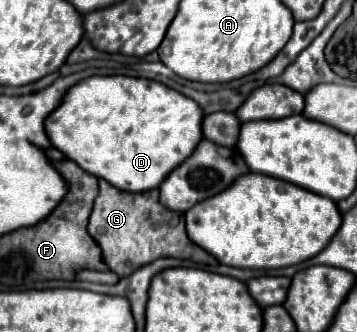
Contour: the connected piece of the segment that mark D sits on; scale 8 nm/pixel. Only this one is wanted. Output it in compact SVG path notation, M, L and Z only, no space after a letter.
M93 75L75 83L73 89L63 95L59 107L47 115L45 129L51 145L59 149L67 159L79 163L83 171L109 181L117 189L139 193L159 187L161 181L175 169L175 165L193 153L203 137L201 119L203 111L199 105L195 105L195 101L165 87L163 83L127 75Z

